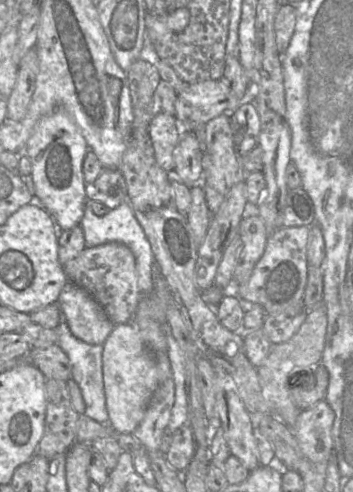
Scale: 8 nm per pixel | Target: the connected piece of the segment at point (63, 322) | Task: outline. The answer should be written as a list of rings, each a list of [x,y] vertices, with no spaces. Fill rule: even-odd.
[[[60,310],[60,324],[55,329],[58,335],[58,345],[68,356],[72,373],[71,378],[78,384],[86,405],[85,416],[101,423],[109,424],[109,415],[106,406],[106,395],[103,379],[103,345],[91,345],[77,339],[70,331],[66,316]]]

